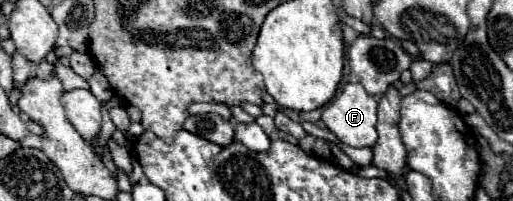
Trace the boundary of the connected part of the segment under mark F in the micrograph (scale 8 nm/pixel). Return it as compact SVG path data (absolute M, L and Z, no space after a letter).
M351 81L347 83L323 109L321 115L323 123L327 125L327 129L345 145L351 147L373 147L373 143L377 141L377 131L375 131L375 123L377 123L377 99L371 97L365 87L359 81Z

